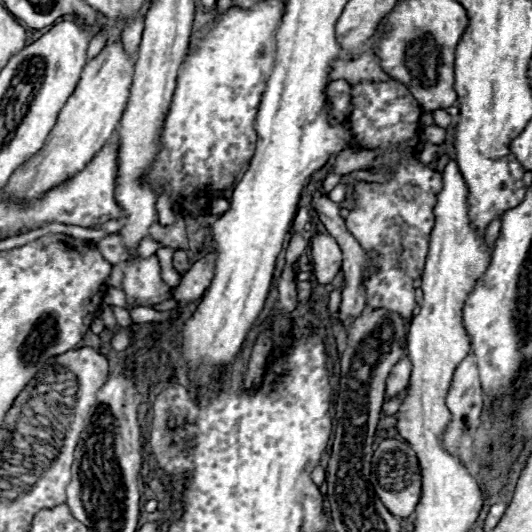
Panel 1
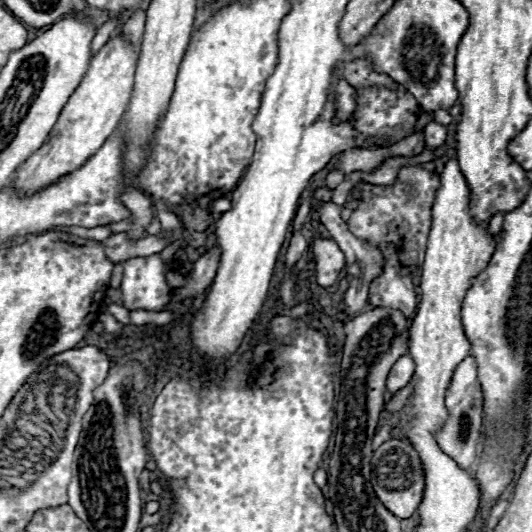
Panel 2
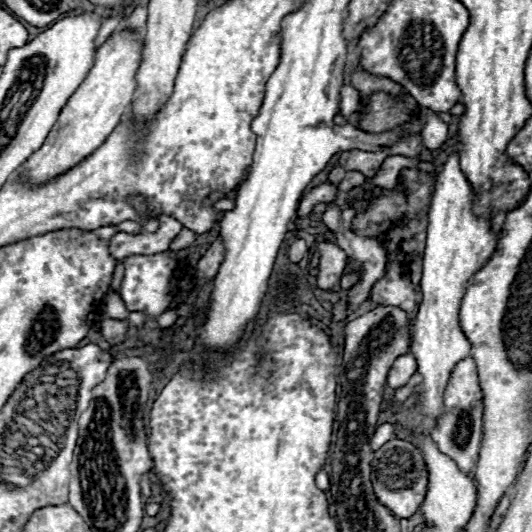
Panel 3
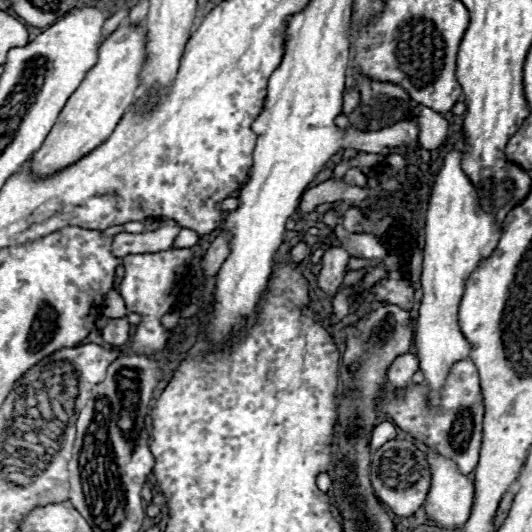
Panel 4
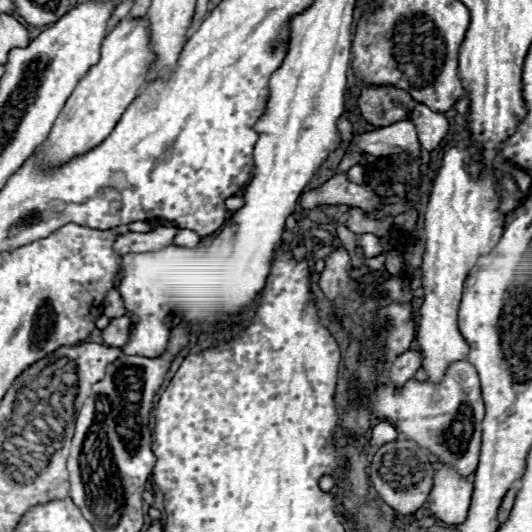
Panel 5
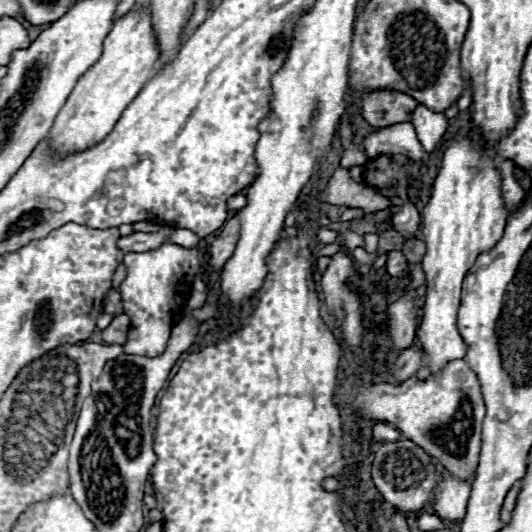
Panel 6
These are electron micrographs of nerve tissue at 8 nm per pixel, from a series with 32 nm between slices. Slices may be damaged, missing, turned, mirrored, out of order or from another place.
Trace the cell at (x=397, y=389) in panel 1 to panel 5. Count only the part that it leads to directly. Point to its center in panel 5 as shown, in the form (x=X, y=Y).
(x=407, y=365)

